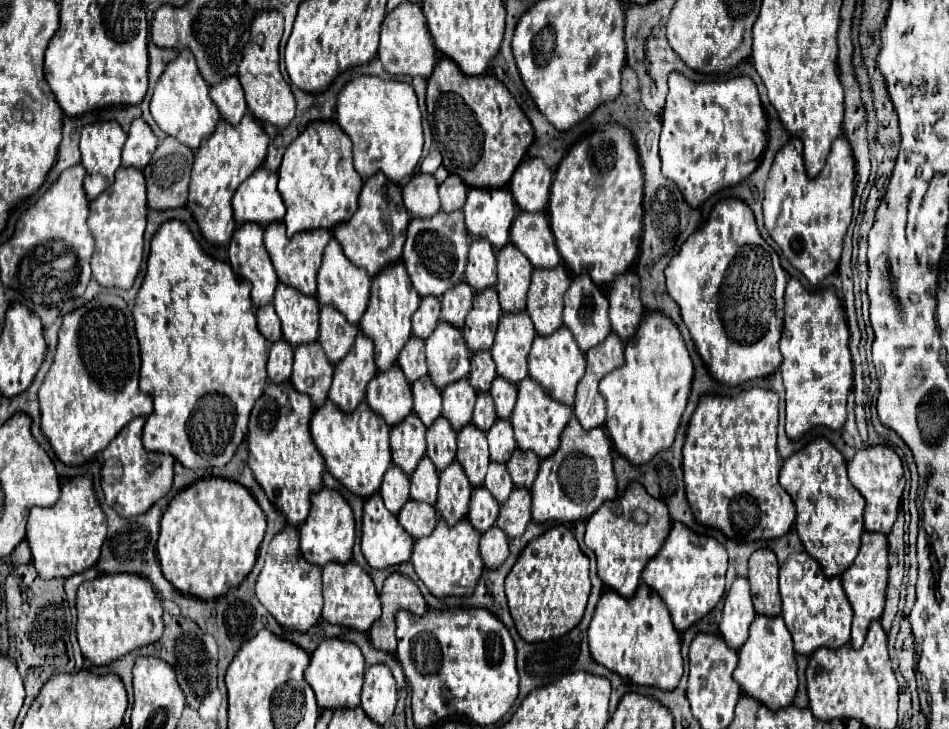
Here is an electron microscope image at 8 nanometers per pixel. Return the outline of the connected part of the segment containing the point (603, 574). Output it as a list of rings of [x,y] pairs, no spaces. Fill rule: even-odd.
[[[633,482],[621,498],[605,502],[601,510],[597,510],[587,520],[585,544],[597,556],[597,574],[605,582],[605,586],[617,590],[623,598],[631,598],[639,586],[641,570],[661,550],[661,546],[669,536],[669,530],[671,530],[671,518],[667,506],[661,500],[649,496],[641,484]],[[635,510],[645,510],[647,514],[645,524],[625,520],[625,516],[633,514]]]

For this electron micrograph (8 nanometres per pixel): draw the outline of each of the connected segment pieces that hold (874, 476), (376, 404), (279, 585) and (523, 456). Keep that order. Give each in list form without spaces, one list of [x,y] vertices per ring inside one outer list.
[[[869,446],[857,450],[855,458],[847,464],[849,470],[849,480],[851,484],[861,492],[865,498],[865,528],[869,532],[881,532],[889,534],[893,528],[893,522],[899,512],[899,500],[905,488],[905,476],[903,476],[903,466],[901,458],[887,446]]]
[[[397,364],[387,372],[379,372],[369,382],[367,404],[375,414],[381,414],[389,426],[395,426],[413,410],[411,384]]]
[[[285,526],[285,530],[281,530],[281,534],[277,534],[277,538],[273,538],[269,544],[265,566],[257,578],[255,592],[259,602],[285,628],[307,632],[320,620],[323,608],[322,568],[309,564],[301,555],[295,526]]]
[[[517,448],[507,462],[507,470],[513,478],[513,484],[521,486],[521,488],[531,488],[531,484],[537,476],[539,464],[541,464],[541,458],[537,458],[537,454],[533,454],[531,450]]]

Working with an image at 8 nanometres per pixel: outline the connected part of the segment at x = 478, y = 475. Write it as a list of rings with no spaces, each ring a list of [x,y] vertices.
[[[473,424],[457,432],[457,462],[463,466],[469,482],[477,488],[483,486],[485,472],[489,466],[487,436]]]

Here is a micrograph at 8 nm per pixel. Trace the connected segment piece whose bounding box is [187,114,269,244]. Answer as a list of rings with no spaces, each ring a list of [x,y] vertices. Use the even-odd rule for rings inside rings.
[[[245,114],[241,124],[237,126],[231,126],[229,122],[221,120],[215,132],[207,140],[203,140],[203,144],[195,152],[187,206],[193,210],[203,236],[211,244],[227,244],[233,236],[237,224],[233,220],[231,198],[237,186],[265,162],[267,144],[269,136],[265,134],[263,126],[251,114]]]

